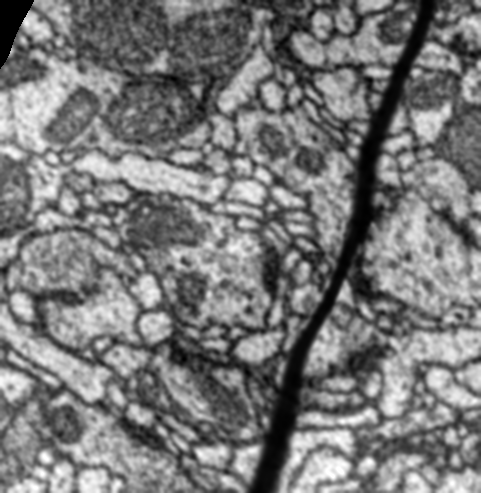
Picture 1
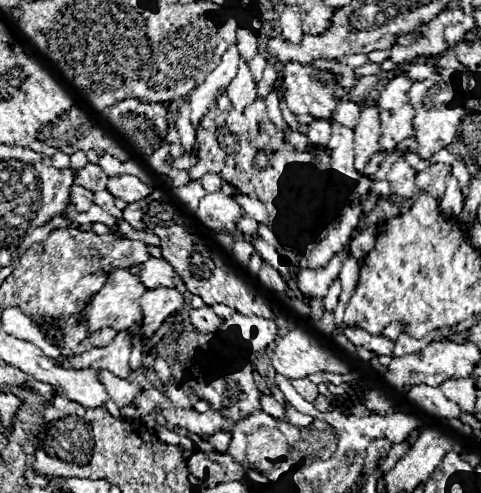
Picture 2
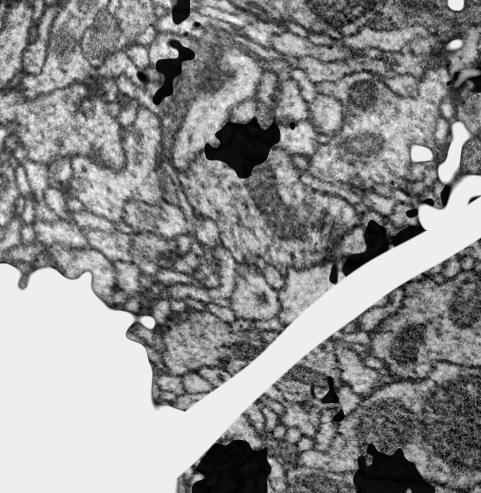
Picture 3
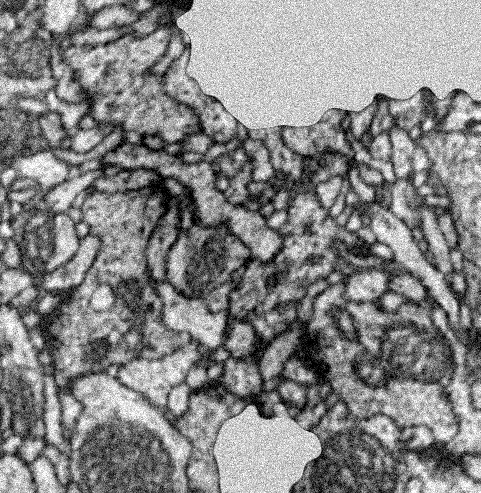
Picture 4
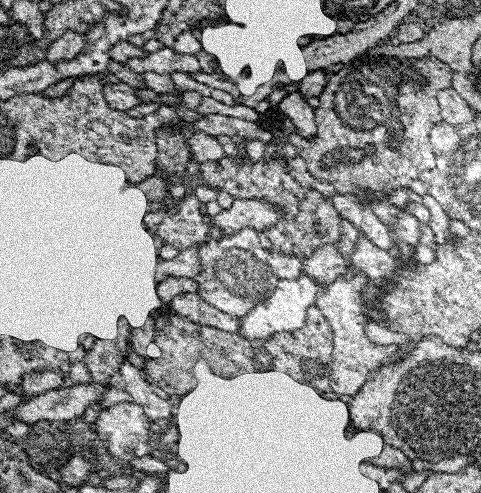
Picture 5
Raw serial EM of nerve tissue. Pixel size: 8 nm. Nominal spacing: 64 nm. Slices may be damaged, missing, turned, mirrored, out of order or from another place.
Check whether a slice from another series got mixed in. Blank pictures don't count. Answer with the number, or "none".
none

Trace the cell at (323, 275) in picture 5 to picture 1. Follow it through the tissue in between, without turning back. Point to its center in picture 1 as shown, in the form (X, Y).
(116, 192)

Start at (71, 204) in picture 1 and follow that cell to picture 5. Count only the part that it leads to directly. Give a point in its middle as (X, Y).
(407, 228)

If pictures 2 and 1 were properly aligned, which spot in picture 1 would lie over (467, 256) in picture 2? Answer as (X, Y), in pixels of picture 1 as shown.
(474, 246)

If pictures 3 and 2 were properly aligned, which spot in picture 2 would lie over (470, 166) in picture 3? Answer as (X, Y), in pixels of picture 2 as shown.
(4, 229)

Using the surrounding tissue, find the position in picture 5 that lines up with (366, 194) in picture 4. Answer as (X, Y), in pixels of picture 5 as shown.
(213, 106)

